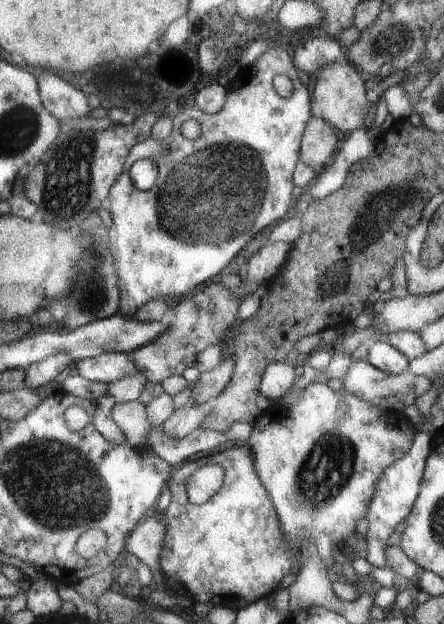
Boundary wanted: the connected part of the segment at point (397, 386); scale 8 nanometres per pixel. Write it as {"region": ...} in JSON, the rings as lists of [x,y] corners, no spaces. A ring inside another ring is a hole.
{"region":[[[353,360],[339,381],[346,393],[373,405],[380,398],[387,398],[393,394],[400,393],[404,396],[408,388],[413,388],[414,385],[414,378],[405,371],[391,376],[379,372],[363,361]]]}

